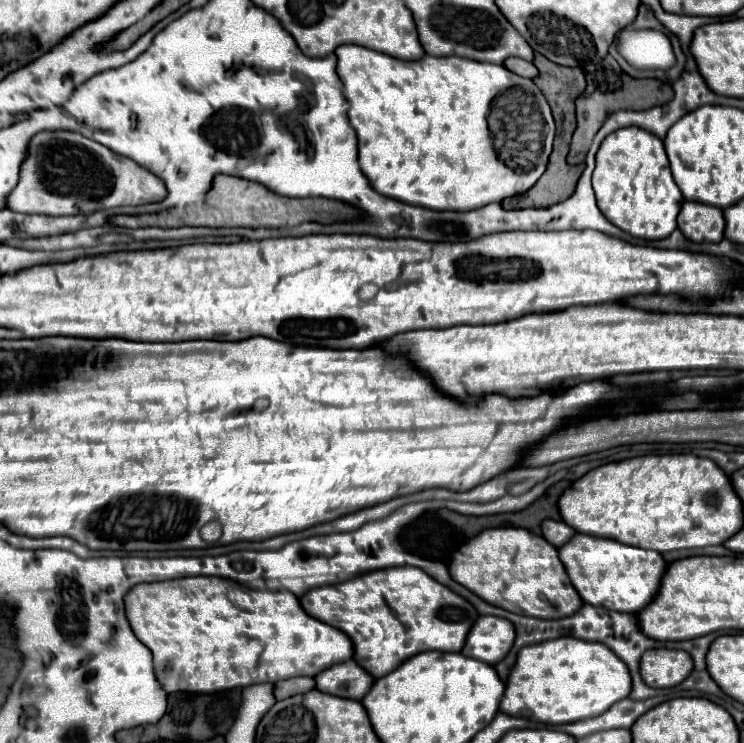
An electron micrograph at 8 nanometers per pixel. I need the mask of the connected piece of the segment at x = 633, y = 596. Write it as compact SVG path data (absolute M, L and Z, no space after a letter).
M576 532L570 542L558 548L560 560L566 568L570 584L582 598L592 606L604 606L620 612L640 612L656 596L660 580L666 570L666 562L654 550L642 550L636 546L620 544L612 538L600 538Z

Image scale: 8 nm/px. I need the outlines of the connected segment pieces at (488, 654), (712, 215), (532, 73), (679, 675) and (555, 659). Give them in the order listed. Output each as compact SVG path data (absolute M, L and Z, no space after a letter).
M478 616L468 632L462 654L494 666L508 654L514 638L514 626L508 620L498 616Z
M684 202L678 214L678 228L692 242L720 242L724 238L724 216L716 206Z
M508 58L508 60L504 60L504 66L510 72L514 72L518 76L524 76L524 78L536 78L536 74L538 74L536 66L532 62L522 60L522 58Z
M646 650L640 658L640 676L650 688L672 688L692 672L692 658L684 650Z
M564 636L564 638L526 646L518 652L516 664L508 674L506 690L500 702L500 712L512 714L516 718L528 718L532 722L542 722L542 724L578 722L578 720L600 716L614 702L626 698L630 694L630 688L632 688L632 680L630 680L628 666L620 658L616 658L616 654L608 650L608 646L602 646L600 642L584 642L584 640Z

